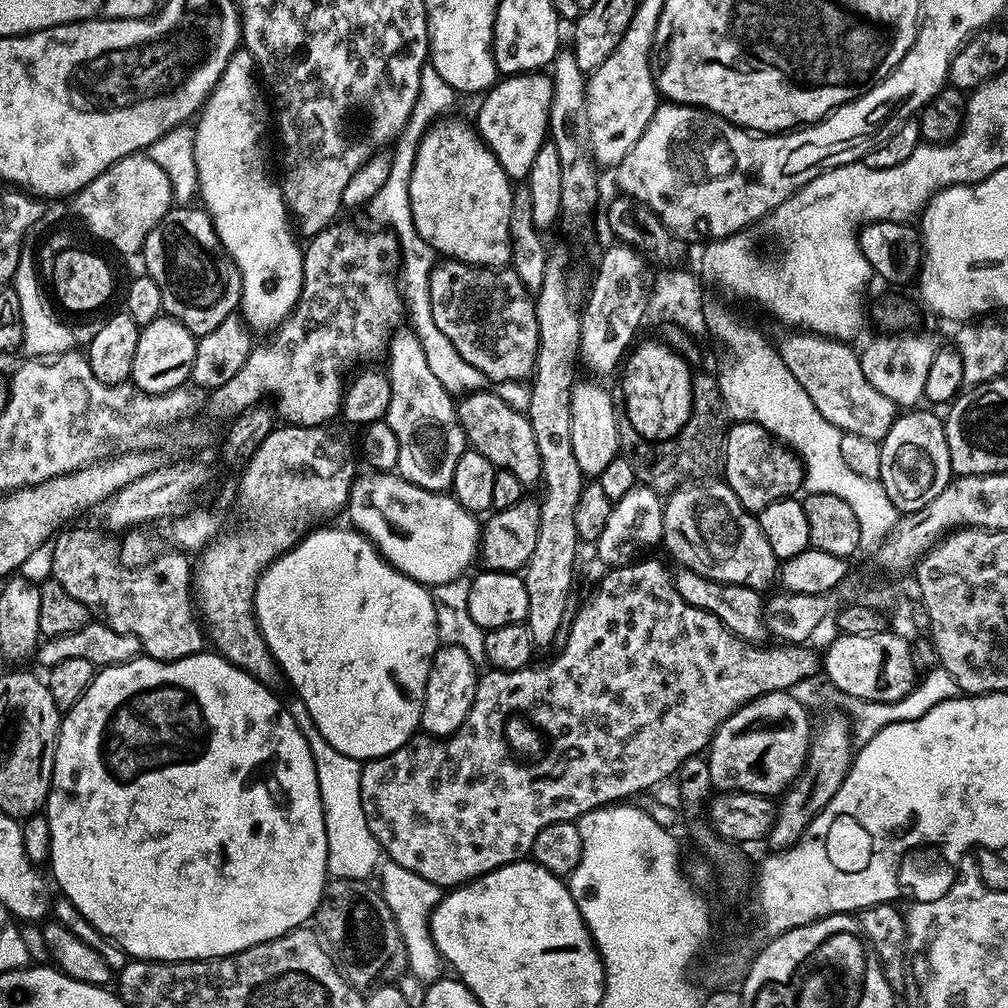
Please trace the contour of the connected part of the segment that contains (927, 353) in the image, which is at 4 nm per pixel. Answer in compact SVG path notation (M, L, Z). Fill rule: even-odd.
M900 330L895 334L884 334L877 340L872 340L865 346L864 352L859 353L862 374L866 374L866 382L874 386L890 402L894 402L901 409L912 410L916 403L924 400L926 377L930 371L930 362L934 362L934 354L938 341L932 336L923 336L913 330Z

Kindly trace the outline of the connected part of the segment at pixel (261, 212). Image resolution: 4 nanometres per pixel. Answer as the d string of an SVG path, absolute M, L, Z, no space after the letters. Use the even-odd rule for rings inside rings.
M241 46L236 49L230 62L226 62L226 70L222 70L222 78L218 78L212 93L204 101L204 106L200 109L194 124L192 141L194 142L194 162L200 183L199 203L208 213L218 238L232 256L232 261L238 266L242 278L239 306L242 319L253 333L268 334L280 327L281 322L290 315L298 302L304 281L304 254L302 244L296 241L297 233L290 223L290 213L288 205L284 202L281 185L277 177L275 180L268 173L268 160L264 157L264 135L268 132L270 104L266 96L264 101L259 87L261 88L258 83L256 60L247 48Z

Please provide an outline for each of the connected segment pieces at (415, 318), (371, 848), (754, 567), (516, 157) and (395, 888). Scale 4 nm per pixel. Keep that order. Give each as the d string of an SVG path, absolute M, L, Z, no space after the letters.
M432 63L424 65L422 78L420 79L420 89L418 98L414 100L414 110L410 110L410 118L406 126L401 130L390 148L392 161L390 162L390 175L386 178L386 183L382 185L382 190L374 194L374 198L368 201L366 211L372 220L377 220L377 225L396 233L396 239L400 241L400 255L402 257L398 269L398 287L401 296L404 297L407 315L410 317L411 327L414 329L416 337L422 342L422 354L426 354L426 363L429 364L434 378L442 382L442 386L447 392L453 394L467 394L478 392L485 387L486 381L482 370L474 370L458 350L454 350L454 342L438 330L434 323L434 310L430 306L430 274L438 263L438 254L428 245L418 234L414 226L414 218L410 210L410 174L414 170L414 158L418 154L418 146L422 138L428 133L429 128L437 120L447 117L448 112L455 106L458 94L434 70Z
M299 698L289 699L286 704L288 713L294 718L298 730L302 730L302 738L310 746L310 754L314 758L314 766L318 774L318 790L322 798L322 810L326 822L326 846L328 847L328 874L337 880L367 881L368 875L377 871L382 860L382 849L374 838L370 826L366 822L366 814L360 801L361 761L352 760L346 754L334 750L330 742L314 726L314 718L310 718L310 710Z
M696 482L691 486L681 487L671 493L663 501L664 509L664 535L663 547L668 547L668 552L683 567L699 576L717 580L719 584L737 584L743 588L764 590L768 583L775 581L778 576L778 561L774 550L770 550L770 542L760 529L760 521L753 513L747 512L738 502L734 490L723 482Z
M543 71L521 72L518 76L504 76L488 89L480 104L474 127L485 146L498 158L508 179L523 181L534 166L534 154L549 139L548 115L552 101L552 78Z
M389 859L381 863L378 876L382 878L381 896L394 914L399 933L402 934L403 944L406 946L409 973L418 977L425 984L439 979L443 973L441 970L444 970L444 959L434 946L429 924L424 924L424 920L430 918L430 916L424 916L424 912L429 912L428 904L432 904L432 900L437 903L440 901L436 897L436 891L441 888L440 885L422 878L416 871L408 870Z

